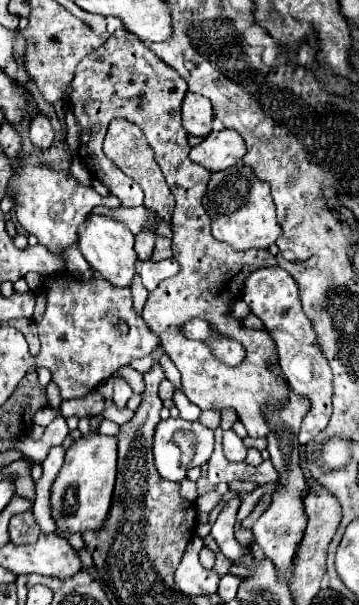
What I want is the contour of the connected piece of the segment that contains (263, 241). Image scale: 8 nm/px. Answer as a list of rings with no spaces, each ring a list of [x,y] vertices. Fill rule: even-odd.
[[[238,164],[228,170],[214,172],[208,182],[202,206],[212,220],[212,236],[220,242],[226,242],[234,250],[266,250],[282,234],[282,228],[276,220],[276,206],[272,202],[268,182],[256,178],[252,168],[248,166]]]

